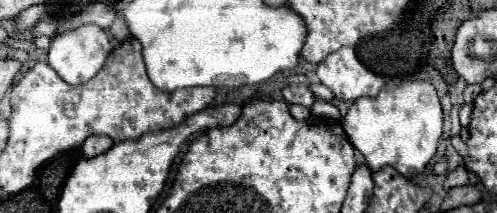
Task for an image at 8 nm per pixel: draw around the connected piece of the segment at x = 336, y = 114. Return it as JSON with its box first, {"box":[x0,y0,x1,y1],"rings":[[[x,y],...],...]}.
{"box":[312,101,342,119],"rings":[[[316,101],[314,105],[312,105],[312,113],[316,115],[316,117],[328,117],[328,119],[340,119],[342,115],[340,115],[340,111],[336,109],[336,105],[332,105],[332,103],[328,103],[328,101]]]}

